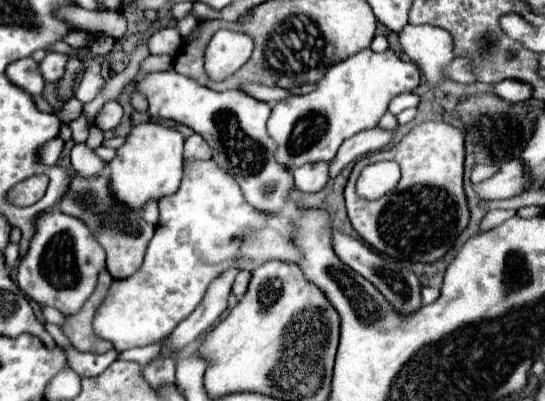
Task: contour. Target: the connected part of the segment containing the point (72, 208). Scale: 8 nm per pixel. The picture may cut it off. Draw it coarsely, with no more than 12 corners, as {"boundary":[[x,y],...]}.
{"boundary":[[105,178],[71,180],[59,210],[81,218],[115,280],[141,268],[155,226]]}

